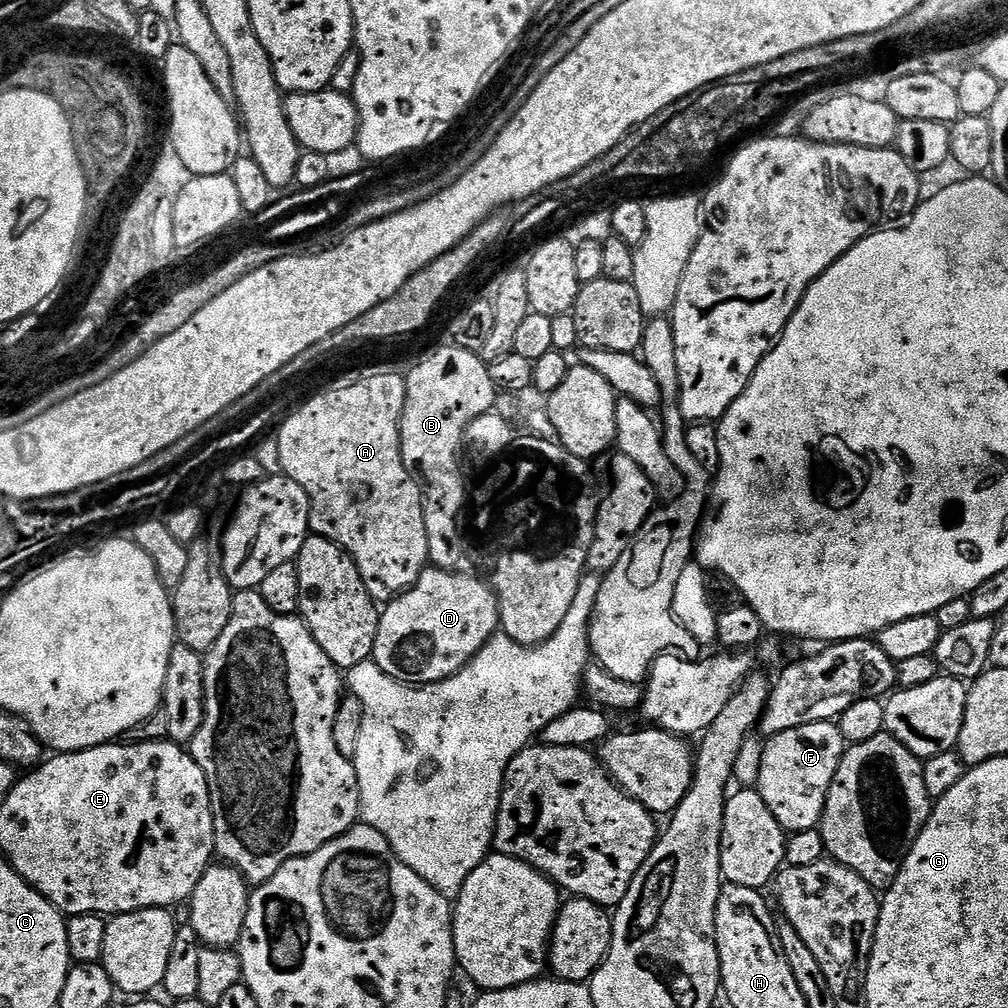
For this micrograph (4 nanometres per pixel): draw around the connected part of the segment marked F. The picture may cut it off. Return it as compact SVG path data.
M827 720L803 724L794 730L786 730L777 736L767 737L766 743L768 745L760 756L760 773L756 776L755 787L766 802L766 806L770 806L770 814L778 818L778 822L788 834L817 827L824 813L830 782L834 782L834 774L838 770L840 760L844 757L846 741L839 727Z

